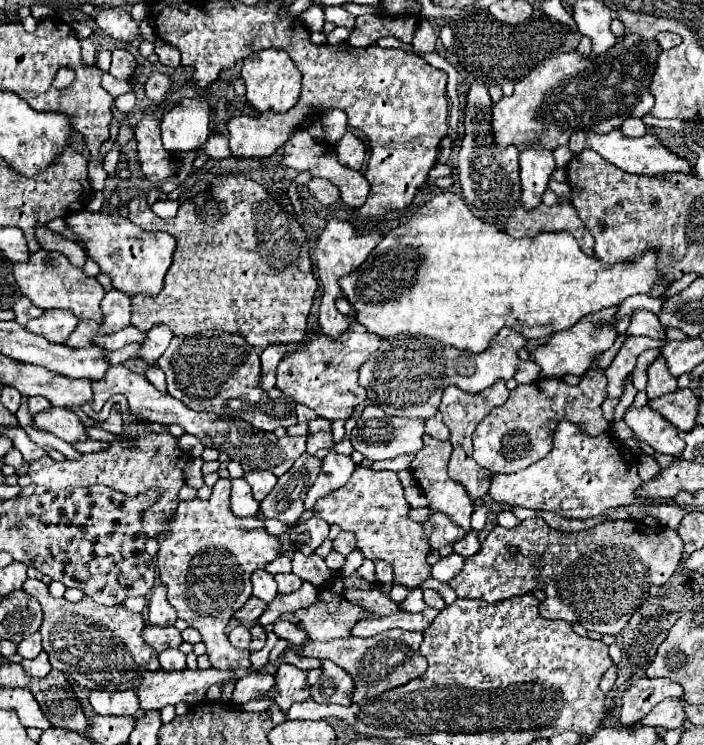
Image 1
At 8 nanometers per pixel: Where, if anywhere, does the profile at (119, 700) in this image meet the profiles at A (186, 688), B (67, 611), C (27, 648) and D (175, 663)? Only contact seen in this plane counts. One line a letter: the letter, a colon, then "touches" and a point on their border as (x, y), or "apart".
A: touches (138, 698)
B: touches (113, 690)
C: apart
D: apart

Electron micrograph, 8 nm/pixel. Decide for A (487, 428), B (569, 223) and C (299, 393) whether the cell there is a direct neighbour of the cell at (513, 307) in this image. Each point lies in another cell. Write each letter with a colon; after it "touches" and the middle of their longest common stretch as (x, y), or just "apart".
A: apart
B: touches (539, 232)
C: touches (366, 327)

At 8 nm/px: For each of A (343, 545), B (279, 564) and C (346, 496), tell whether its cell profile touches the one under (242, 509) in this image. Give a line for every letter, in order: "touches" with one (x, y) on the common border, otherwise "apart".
A: apart
B: apart
C: apart

